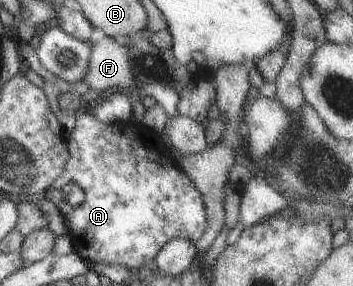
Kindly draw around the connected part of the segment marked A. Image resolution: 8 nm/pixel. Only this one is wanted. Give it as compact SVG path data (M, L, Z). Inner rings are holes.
M82 111L75 119L73 130L67 135L69 158L63 172L51 182L51 186L43 193L45 200L50 200L57 208L67 224L73 252L86 263L103 262L103 264L119 264L125 270L139 270L139 266L147 264L161 246L173 239L185 239L195 242L203 236L206 227L204 206L191 184L191 180L178 167L162 137L147 128L140 121L131 119L105 124L99 122L90 111ZM74 183L83 192L83 201L77 206L69 206L63 199L61 188L65 184Z

